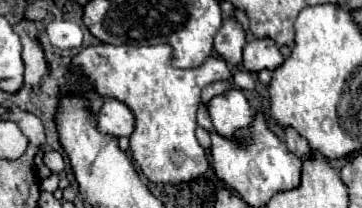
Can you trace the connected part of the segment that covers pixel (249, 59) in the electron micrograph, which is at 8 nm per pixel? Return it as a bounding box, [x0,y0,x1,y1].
[242,38,284,72]

